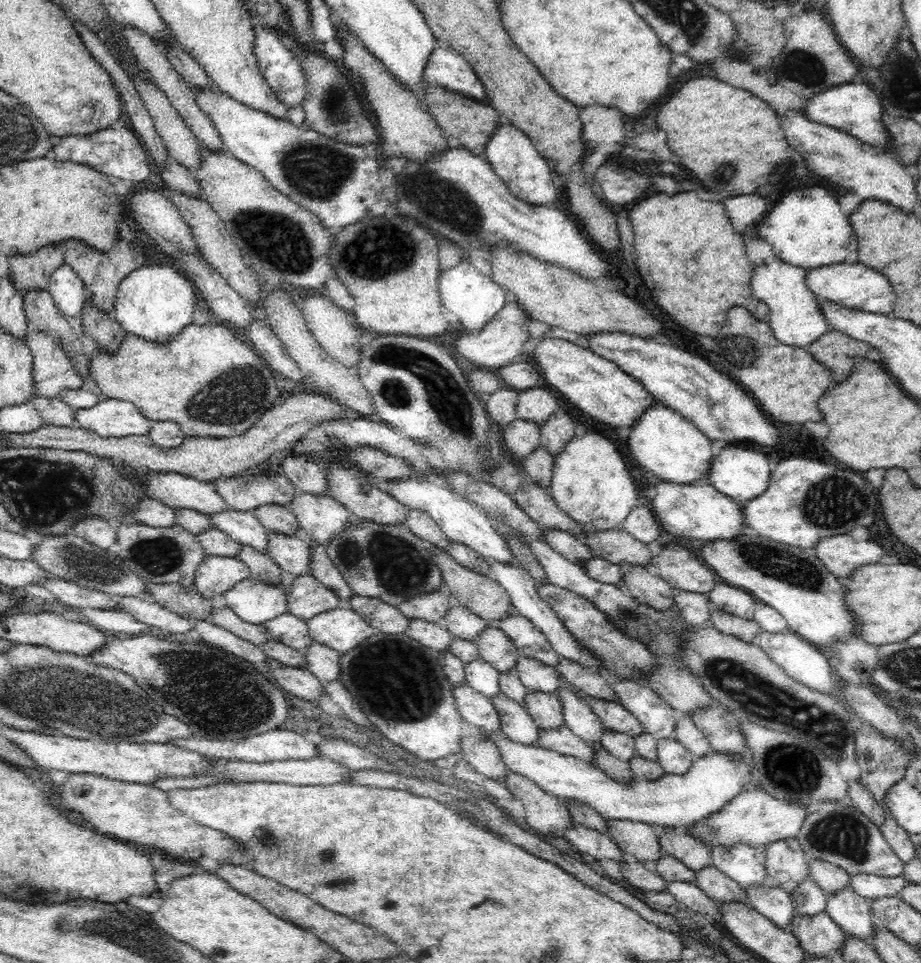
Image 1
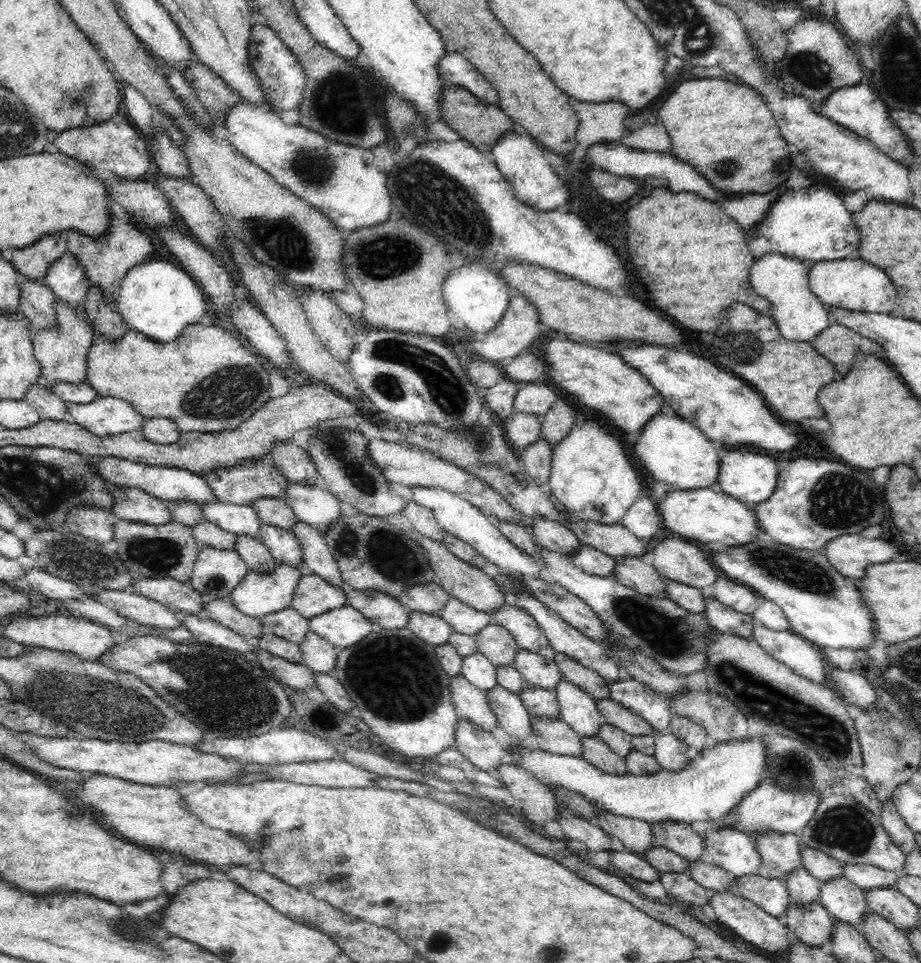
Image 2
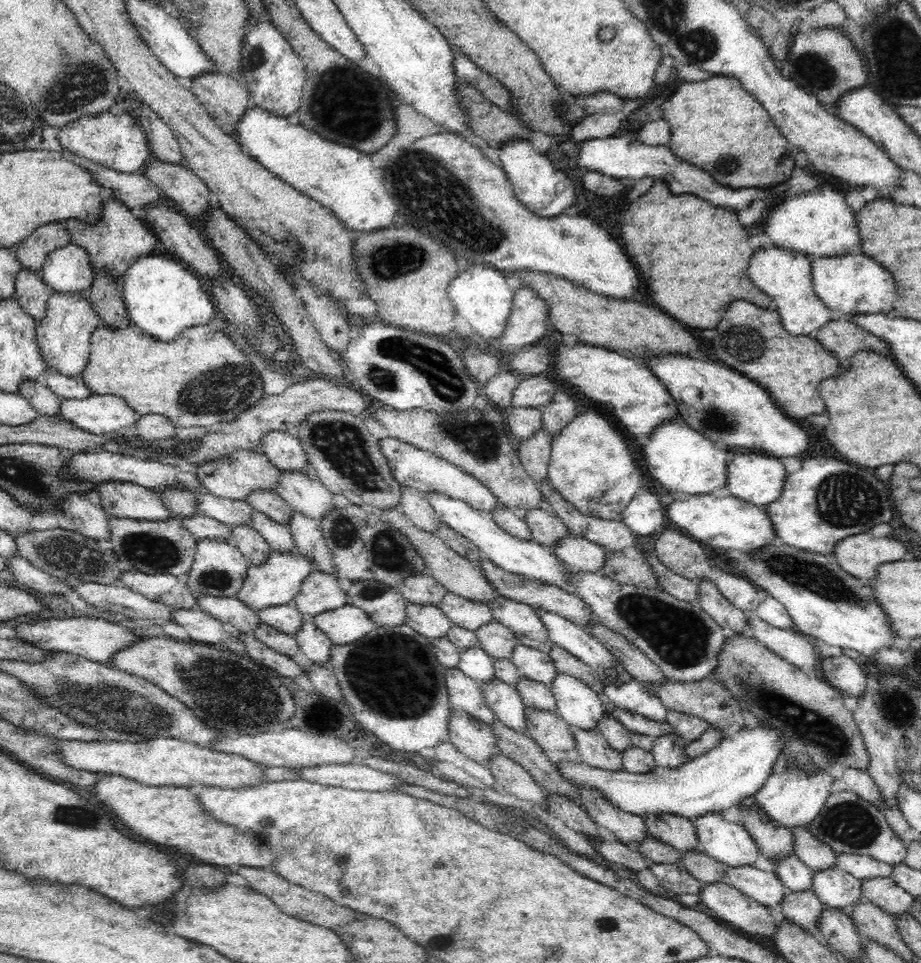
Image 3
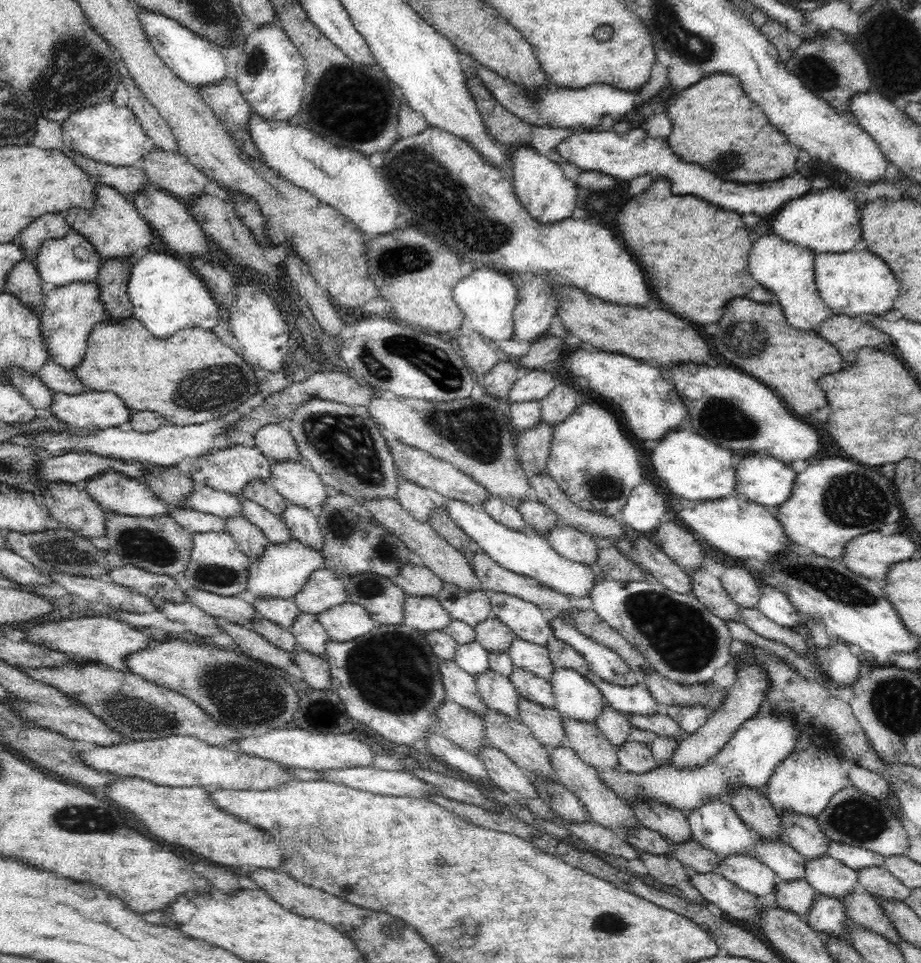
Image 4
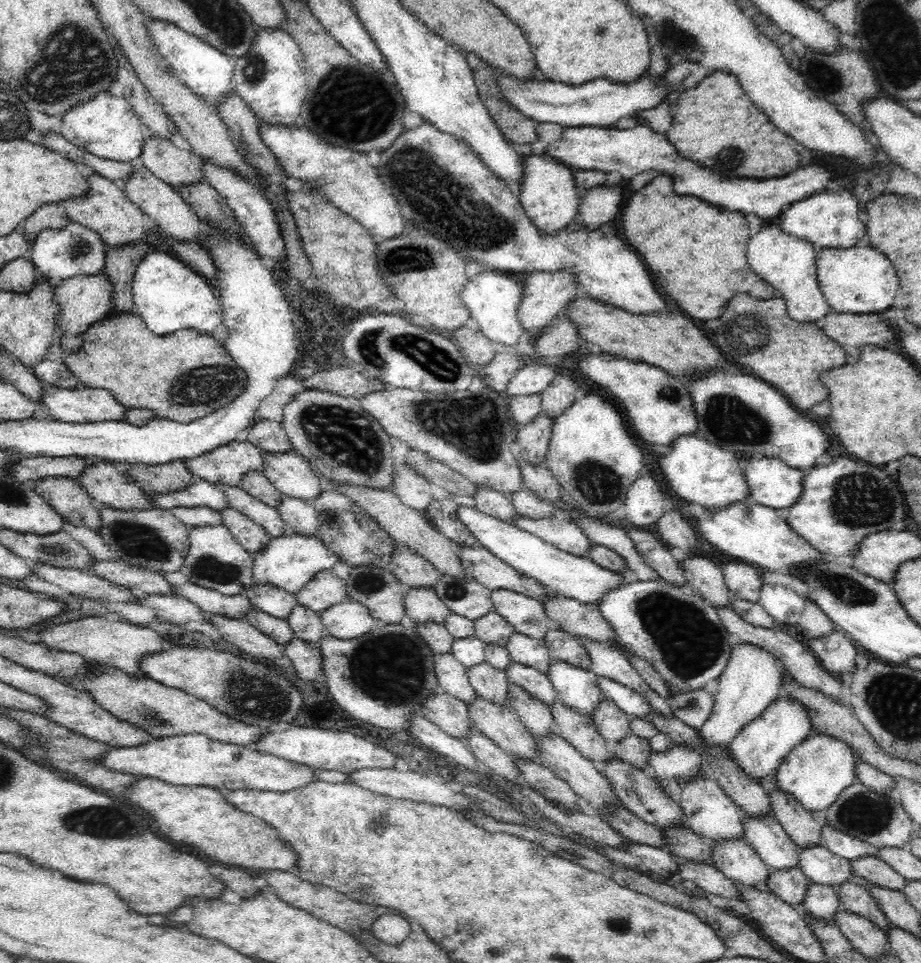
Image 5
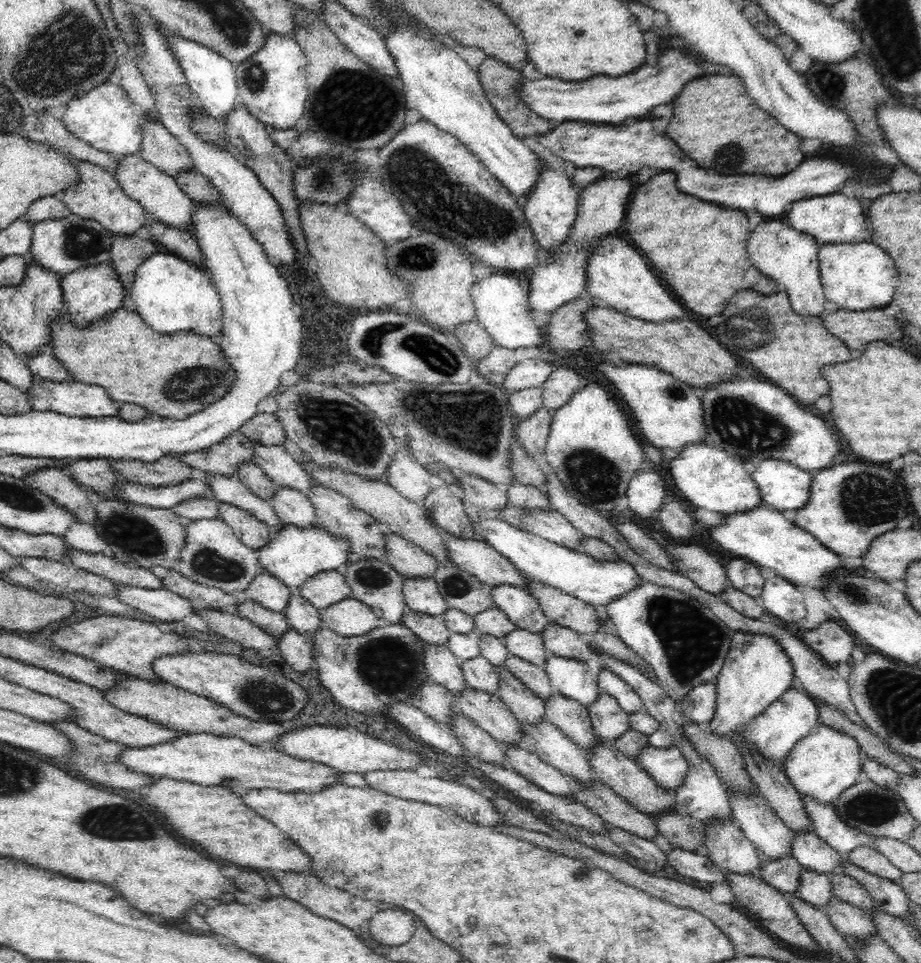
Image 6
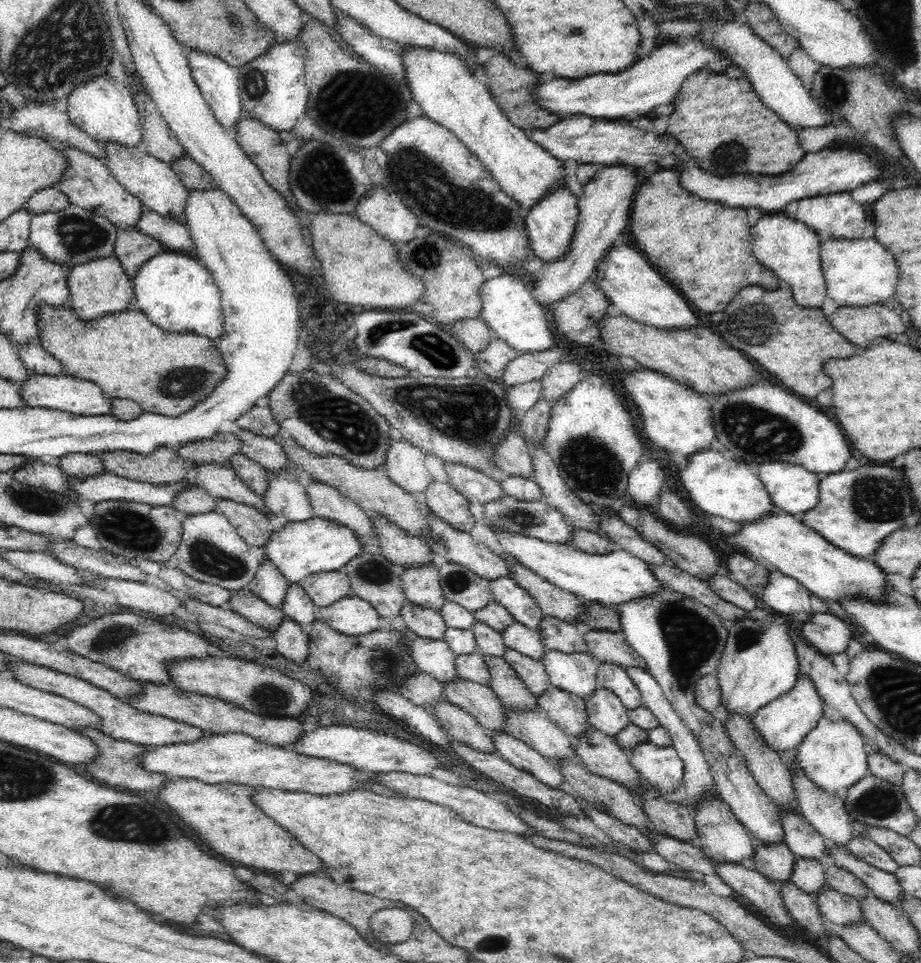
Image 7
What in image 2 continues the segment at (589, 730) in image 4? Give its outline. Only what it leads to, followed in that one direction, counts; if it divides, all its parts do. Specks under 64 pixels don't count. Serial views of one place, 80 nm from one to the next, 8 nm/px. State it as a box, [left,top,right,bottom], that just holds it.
[580,736,628,776]

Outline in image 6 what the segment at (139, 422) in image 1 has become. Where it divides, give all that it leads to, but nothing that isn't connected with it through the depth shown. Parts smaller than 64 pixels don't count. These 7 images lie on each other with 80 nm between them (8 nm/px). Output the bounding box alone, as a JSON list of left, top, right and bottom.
[28,380,120,418]

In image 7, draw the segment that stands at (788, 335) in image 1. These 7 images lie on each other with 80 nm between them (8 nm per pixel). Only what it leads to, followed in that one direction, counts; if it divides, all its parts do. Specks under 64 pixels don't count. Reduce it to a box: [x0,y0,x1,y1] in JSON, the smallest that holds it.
[752,213,825,308]

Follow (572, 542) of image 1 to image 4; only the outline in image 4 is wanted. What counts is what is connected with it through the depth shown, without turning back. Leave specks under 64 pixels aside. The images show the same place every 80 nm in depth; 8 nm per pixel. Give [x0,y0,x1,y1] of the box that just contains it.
[518,497,560,537]

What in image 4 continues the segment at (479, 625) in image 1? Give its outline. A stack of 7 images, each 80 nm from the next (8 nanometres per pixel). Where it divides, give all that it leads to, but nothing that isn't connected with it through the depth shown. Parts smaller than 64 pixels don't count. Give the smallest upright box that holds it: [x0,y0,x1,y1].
[437,583,494,627]

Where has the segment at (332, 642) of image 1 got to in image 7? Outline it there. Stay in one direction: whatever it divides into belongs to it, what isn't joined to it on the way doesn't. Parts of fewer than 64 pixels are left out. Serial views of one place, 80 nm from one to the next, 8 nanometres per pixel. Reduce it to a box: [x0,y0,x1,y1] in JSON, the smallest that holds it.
[316,596,380,636]

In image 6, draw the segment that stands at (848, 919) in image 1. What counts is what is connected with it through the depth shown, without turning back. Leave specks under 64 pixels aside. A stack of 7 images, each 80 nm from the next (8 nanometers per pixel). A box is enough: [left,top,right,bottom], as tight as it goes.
[792,832,846,875]

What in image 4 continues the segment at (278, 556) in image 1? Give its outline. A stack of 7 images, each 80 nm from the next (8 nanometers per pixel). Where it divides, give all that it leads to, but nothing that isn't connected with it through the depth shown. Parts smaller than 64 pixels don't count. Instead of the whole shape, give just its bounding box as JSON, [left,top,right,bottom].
[238,496,292,544]

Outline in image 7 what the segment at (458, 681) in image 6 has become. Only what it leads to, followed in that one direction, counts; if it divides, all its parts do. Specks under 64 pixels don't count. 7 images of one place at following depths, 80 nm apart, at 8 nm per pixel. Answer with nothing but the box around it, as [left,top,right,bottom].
[402,631,459,683]

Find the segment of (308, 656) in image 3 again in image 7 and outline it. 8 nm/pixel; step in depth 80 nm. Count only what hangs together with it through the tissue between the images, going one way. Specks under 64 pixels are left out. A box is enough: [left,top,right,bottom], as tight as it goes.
[282,584,317,628]

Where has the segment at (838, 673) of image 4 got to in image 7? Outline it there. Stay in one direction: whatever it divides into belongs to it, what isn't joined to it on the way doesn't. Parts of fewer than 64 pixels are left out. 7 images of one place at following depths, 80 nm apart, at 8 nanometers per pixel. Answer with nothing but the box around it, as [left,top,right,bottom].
[804,612,852,657]

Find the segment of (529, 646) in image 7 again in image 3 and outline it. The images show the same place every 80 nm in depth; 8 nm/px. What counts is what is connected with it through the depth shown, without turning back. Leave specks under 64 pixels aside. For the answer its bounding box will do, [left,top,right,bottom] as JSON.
[511,644,557,686]

